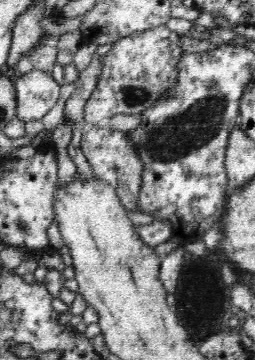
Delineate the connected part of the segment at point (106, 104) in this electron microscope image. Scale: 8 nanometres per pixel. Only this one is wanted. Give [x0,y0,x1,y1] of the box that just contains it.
[83,25,182,128]

